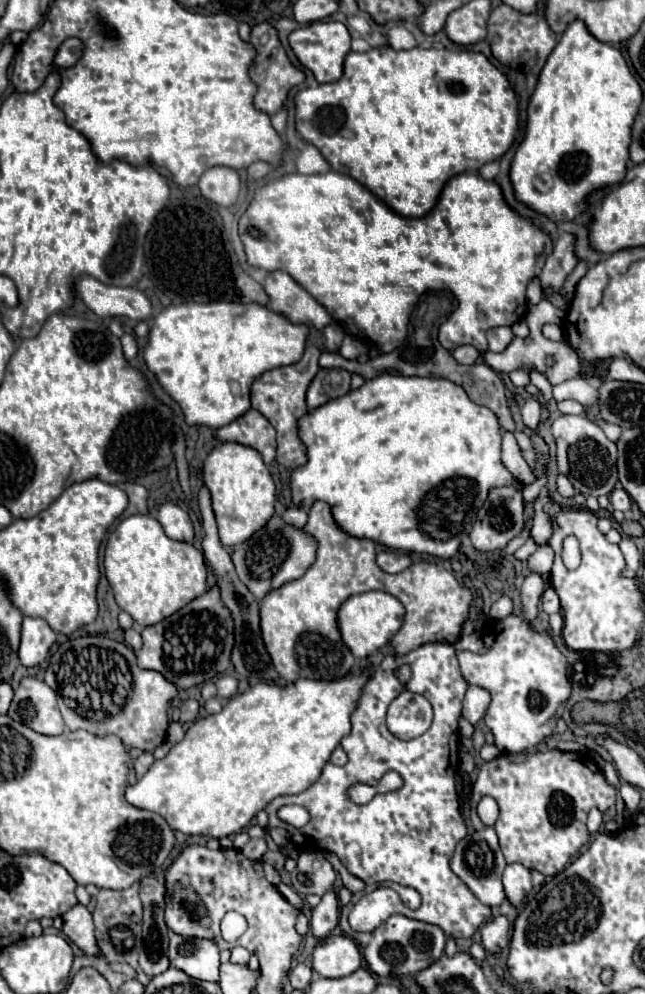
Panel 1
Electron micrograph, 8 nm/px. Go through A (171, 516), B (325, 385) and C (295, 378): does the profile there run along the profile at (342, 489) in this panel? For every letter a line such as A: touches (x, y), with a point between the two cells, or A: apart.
A: apart
B: touches (331, 400)
C: touches (302, 441)

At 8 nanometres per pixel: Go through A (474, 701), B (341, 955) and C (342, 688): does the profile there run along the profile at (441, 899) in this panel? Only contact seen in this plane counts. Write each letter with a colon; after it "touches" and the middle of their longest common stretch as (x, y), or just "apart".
A: touches (462, 705)
B: apart
C: touches (301, 791)

